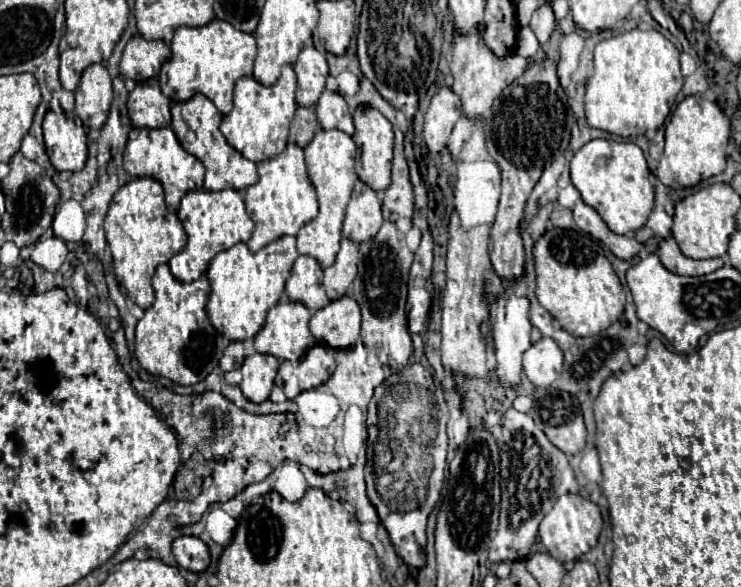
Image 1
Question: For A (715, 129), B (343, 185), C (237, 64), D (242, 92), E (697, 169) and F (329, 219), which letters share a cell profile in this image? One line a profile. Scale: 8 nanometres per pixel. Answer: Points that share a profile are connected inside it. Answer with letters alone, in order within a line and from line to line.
A E
B F
C
D

